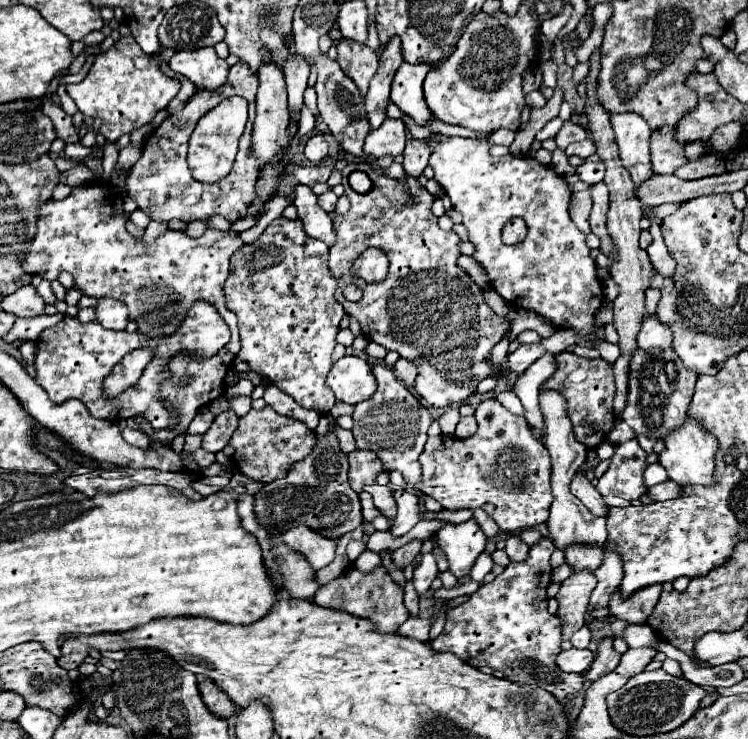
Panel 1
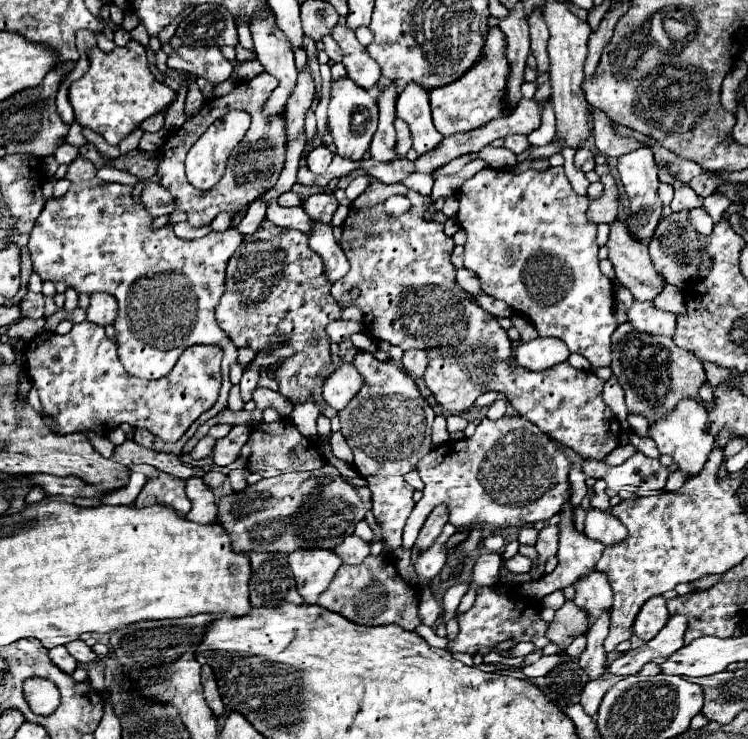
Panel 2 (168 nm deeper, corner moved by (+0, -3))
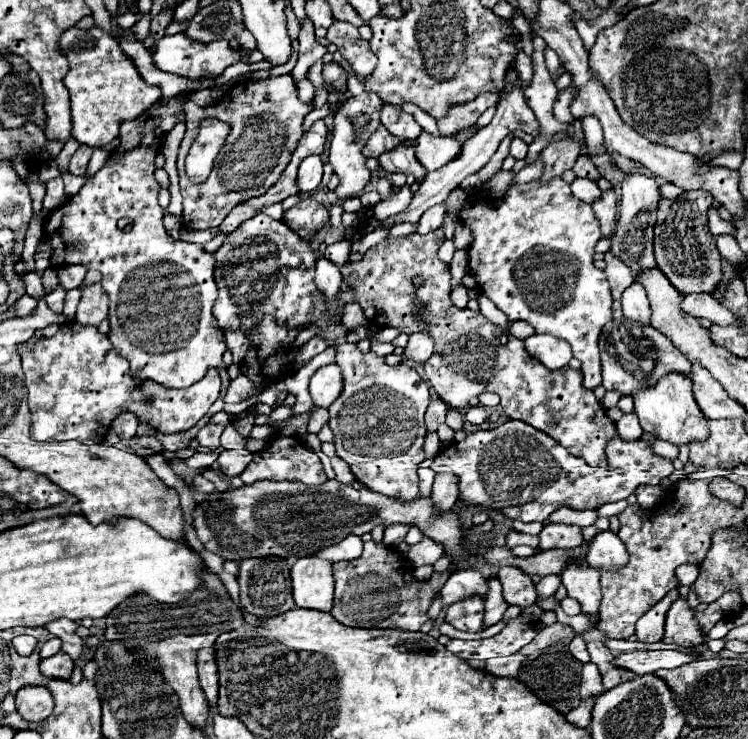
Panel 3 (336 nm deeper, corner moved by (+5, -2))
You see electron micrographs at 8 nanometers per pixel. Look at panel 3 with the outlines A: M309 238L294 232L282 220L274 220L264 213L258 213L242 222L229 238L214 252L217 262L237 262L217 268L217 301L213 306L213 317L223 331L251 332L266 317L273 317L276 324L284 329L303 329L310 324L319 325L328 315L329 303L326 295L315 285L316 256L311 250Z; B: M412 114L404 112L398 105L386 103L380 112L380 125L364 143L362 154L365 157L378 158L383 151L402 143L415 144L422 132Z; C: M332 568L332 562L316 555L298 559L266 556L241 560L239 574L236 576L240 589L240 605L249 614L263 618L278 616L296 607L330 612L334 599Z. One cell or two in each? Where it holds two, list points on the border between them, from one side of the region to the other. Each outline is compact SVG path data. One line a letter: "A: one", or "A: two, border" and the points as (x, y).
A: one
B: two, border (380, 125), (392, 135), (404, 141)
C: two, border (295, 559), (291, 564), (289, 577), (291, 580), (292, 597), (296, 606)

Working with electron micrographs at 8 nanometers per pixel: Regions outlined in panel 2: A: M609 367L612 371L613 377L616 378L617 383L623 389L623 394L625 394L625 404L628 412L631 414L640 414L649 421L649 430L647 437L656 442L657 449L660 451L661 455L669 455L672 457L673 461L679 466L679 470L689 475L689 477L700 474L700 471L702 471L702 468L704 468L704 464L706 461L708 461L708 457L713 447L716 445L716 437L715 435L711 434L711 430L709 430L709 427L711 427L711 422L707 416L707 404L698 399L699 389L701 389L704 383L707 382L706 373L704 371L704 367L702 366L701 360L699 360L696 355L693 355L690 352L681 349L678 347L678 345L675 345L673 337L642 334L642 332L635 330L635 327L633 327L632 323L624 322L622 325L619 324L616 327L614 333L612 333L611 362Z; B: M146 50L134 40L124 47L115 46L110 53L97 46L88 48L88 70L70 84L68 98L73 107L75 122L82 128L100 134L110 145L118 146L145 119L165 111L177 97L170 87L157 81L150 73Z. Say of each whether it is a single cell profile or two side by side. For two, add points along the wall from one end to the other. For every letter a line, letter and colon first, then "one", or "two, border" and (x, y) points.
A: two, border (697, 399), (685, 396), (671, 410), (649, 422)
B: one

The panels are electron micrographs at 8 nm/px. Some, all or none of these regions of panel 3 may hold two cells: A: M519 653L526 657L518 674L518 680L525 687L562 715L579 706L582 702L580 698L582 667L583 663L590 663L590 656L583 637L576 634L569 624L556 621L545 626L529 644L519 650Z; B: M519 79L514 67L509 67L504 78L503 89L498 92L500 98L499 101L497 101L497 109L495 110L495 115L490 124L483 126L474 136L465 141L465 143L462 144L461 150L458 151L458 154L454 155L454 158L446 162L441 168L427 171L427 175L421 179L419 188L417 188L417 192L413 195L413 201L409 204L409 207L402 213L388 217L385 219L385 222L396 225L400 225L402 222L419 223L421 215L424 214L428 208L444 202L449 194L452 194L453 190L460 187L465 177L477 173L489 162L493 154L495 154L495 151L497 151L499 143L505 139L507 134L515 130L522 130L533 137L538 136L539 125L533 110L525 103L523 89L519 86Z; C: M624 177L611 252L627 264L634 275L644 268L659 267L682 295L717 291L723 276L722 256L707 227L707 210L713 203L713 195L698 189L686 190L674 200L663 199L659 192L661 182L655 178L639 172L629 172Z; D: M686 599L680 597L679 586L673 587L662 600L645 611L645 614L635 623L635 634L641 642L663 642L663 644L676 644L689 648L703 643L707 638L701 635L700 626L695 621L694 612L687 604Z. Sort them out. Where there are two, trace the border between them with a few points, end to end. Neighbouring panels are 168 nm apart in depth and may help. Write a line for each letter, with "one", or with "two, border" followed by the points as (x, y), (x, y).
A: two, border (576, 634), (570, 641), (568, 651), (582, 663)
B: one
C: two, border (662, 198), (657, 205), (653, 227), (653, 257), (656, 266)
D: two, border (680, 597), (669, 606), (666, 612), (661, 641)

